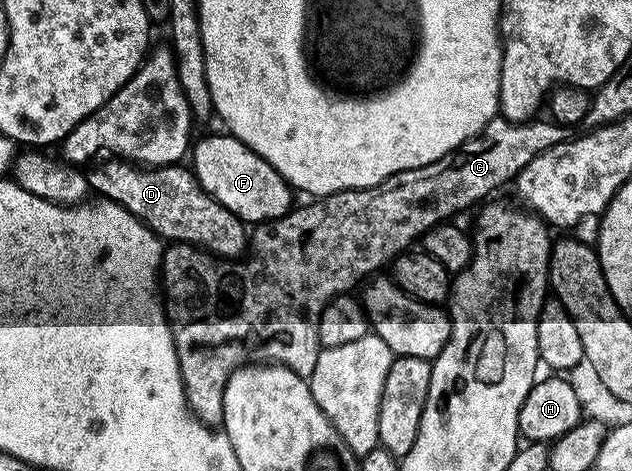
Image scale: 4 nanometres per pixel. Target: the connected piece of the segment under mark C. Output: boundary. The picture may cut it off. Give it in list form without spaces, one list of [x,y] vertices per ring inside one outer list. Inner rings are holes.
[[[496,115],[489,123],[485,123],[485,127],[480,133],[473,135],[465,143],[461,143],[449,155],[445,155],[425,167],[410,169],[409,171],[397,171],[393,175],[389,175],[389,179],[385,179],[373,187],[346,189],[340,193],[330,193],[327,197],[312,200],[310,202],[312,205],[303,205],[300,209],[299,206],[292,208],[286,217],[279,217],[275,221],[264,221],[256,224],[249,237],[249,248],[246,250],[245,259],[220,259],[215,254],[209,253],[206,249],[197,245],[168,244],[163,251],[163,263],[161,266],[161,300],[165,306],[167,320],[171,323],[171,334],[173,335],[173,343],[175,344],[177,359],[179,360],[183,390],[187,396],[187,405],[191,408],[191,412],[207,425],[212,427],[218,426],[223,420],[223,388],[225,383],[229,379],[229,375],[243,365],[252,363],[284,365],[286,369],[291,369],[299,377],[304,379],[310,378],[313,367],[317,367],[317,355],[321,348],[319,343],[321,311],[325,311],[328,303],[334,297],[350,294],[354,290],[351,288],[359,280],[362,282],[364,279],[378,274],[382,270],[379,269],[382,265],[390,266],[400,253],[412,248],[411,241],[418,242],[423,234],[428,233],[434,225],[450,222],[454,218],[451,217],[454,213],[459,213],[462,209],[469,208],[470,205],[476,204],[475,206],[478,206],[480,203],[486,202],[490,198],[487,196],[490,193],[497,192],[506,181],[507,184],[514,182],[515,176],[526,165],[533,163],[533,159],[537,159],[537,155],[541,155],[541,151],[549,151],[549,147],[557,147],[557,143],[567,140],[569,133],[564,126],[557,125],[550,119],[539,120],[532,119],[518,122],[511,121],[508,117],[502,115]]]

